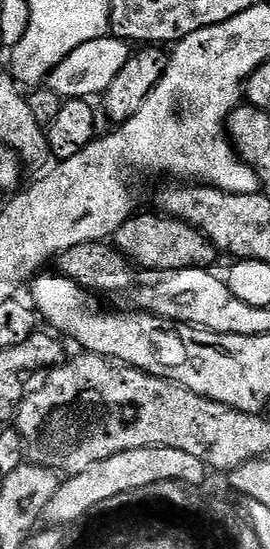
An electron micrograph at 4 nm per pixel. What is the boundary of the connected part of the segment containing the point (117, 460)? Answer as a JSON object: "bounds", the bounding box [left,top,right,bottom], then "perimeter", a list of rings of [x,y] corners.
{"bounds":[42,446,208,528],"perimeter":[[[153,446],[116,452],[116,456],[100,460],[100,464],[84,468],[84,472],[63,477],[56,488],[56,496],[52,496],[52,500],[48,500],[48,508],[42,510],[42,518],[50,521],[54,528],[64,528],[79,523],[89,515],[92,508],[96,508],[96,504],[104,504],[104,500],[112,500],[112,496],[120,496],[129,490],[161,482],[198,488],[198,485],[205,480],[206,474],[208,475],[208,468],[205,464],[196,460],[192,452],[184,452],[184,448]]]}

